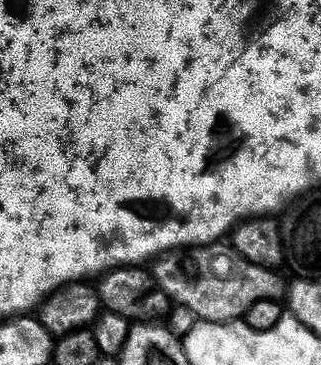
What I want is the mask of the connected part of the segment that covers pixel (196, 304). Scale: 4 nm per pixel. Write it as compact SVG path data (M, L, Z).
M209 247L200 251L174 251L164 254L152 266L158 289L166 293L174 306L182 305L202 322L223 325L240 322L255 303L277 301L280 293L282 296L283 285L281 289L281 281L274 270L255 267L232 251L213 251Z

